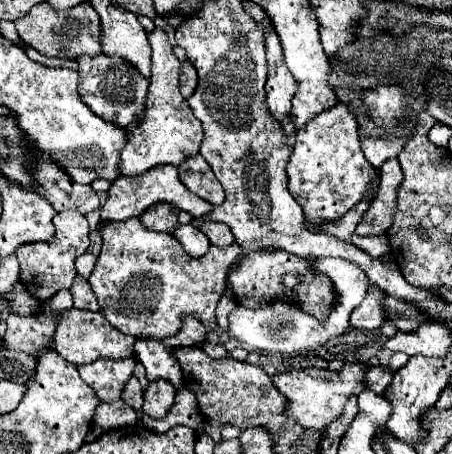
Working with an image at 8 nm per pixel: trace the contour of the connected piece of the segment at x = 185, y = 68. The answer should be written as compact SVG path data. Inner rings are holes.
M186 60L180 64L180 90L194 90L198 84L198 74L194 66Z

